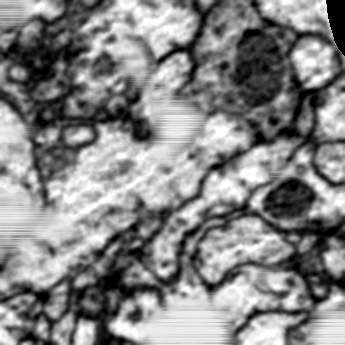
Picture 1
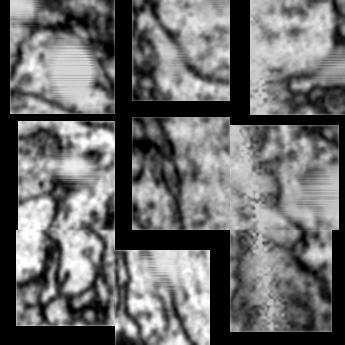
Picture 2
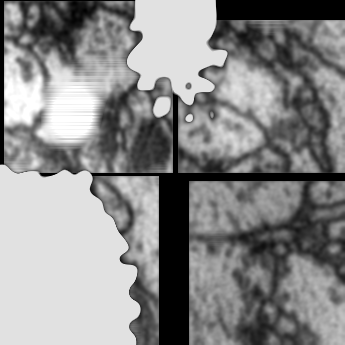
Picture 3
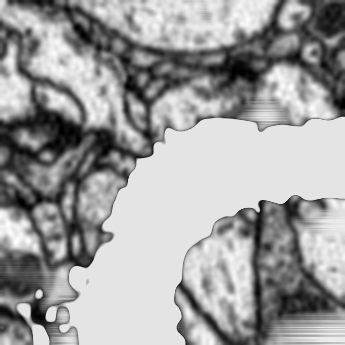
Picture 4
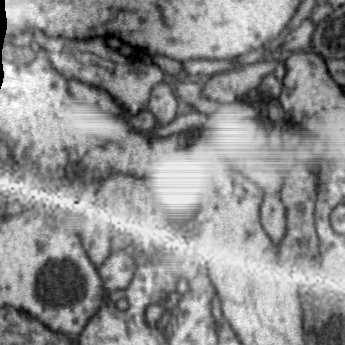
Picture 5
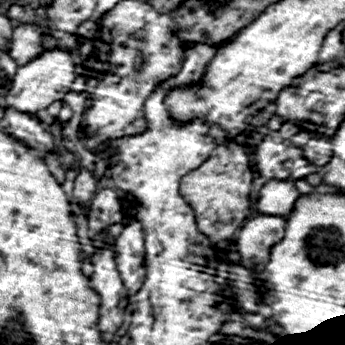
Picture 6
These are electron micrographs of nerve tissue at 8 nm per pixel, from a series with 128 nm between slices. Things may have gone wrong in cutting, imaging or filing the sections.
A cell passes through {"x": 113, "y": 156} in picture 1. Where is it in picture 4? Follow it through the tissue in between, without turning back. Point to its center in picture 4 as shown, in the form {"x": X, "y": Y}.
{"x": 211, "y": 251}

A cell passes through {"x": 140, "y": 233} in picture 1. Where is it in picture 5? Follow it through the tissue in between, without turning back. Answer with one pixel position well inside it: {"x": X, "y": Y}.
{"x": 163, "y": 102}

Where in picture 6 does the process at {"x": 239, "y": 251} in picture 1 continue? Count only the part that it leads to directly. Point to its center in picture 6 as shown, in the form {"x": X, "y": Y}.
{"x": 217, "y": 190}

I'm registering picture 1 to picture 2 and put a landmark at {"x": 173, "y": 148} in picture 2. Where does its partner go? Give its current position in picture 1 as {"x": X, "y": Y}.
{"x": 106, "y": 238}

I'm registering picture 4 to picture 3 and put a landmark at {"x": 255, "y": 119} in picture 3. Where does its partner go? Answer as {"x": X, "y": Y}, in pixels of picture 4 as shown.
{"x": 78, "y": 99}

